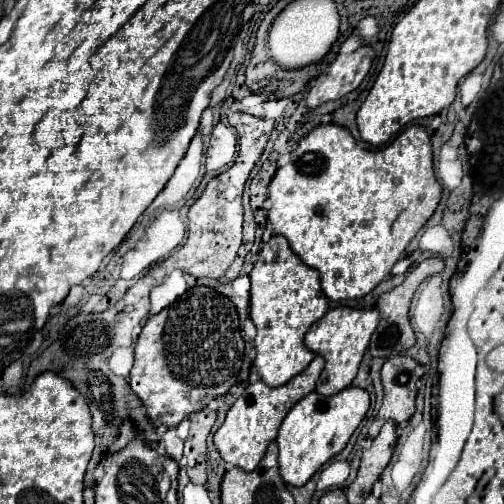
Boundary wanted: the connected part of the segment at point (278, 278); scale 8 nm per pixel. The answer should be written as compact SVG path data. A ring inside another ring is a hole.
M274 235L258 253L258 261L250 271L250 319L256 325L256 359L254 367L268 387L286 385L302 373L314 353L304 347L304 335L328 311L328 299L320 289L320 275L306 267L288 247L284 237Z

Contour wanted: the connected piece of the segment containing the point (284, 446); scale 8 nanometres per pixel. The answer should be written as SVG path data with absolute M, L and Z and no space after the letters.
M346 387L344 391L324 397L318 393L310 393L304 399L300 399L284 417L276 445L280 449L278 453L278 469L280 477L290 487L302 487L308 483L308 479L334 455L338 455L356 427L362 423L366 411L370 407L370 395L360 387Z

